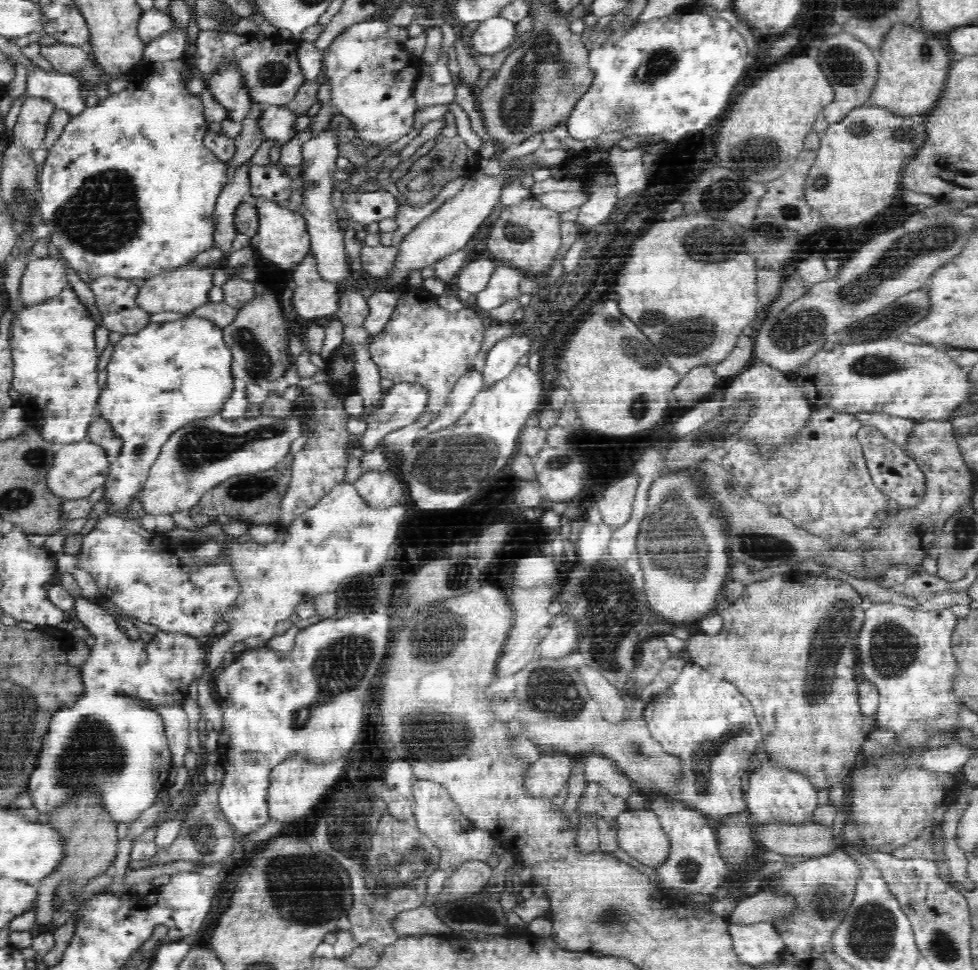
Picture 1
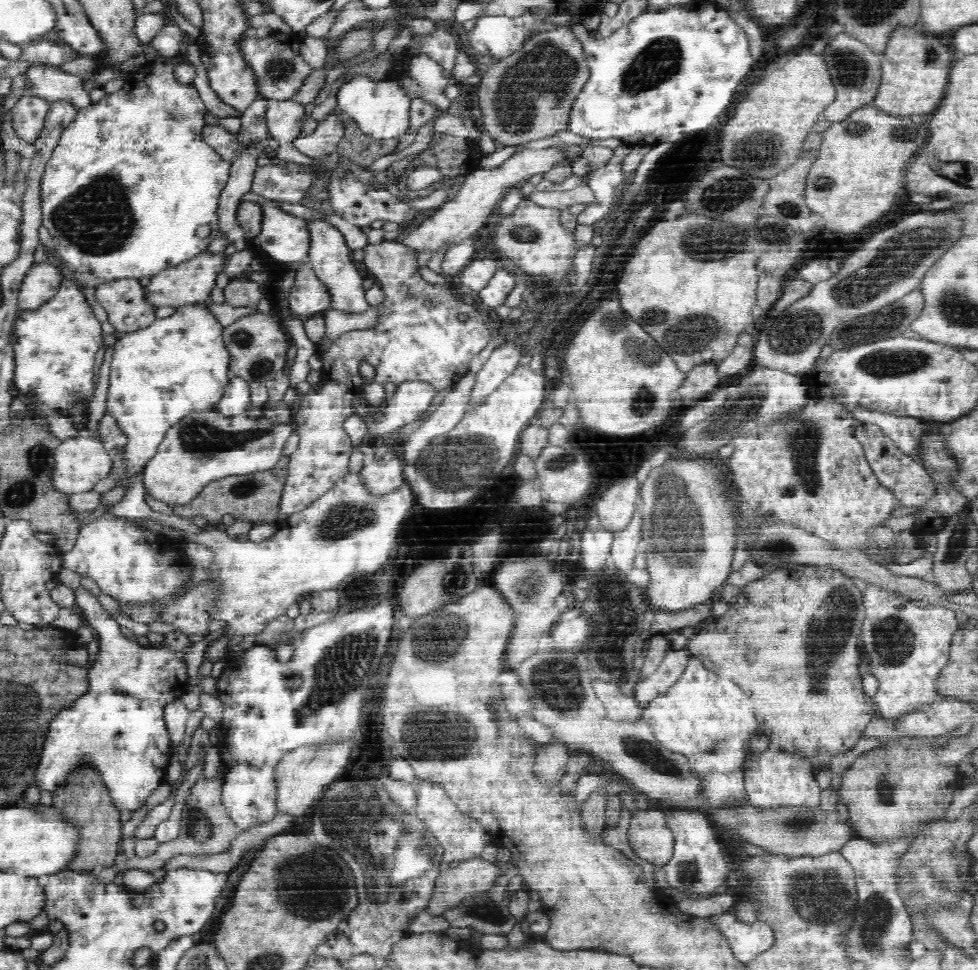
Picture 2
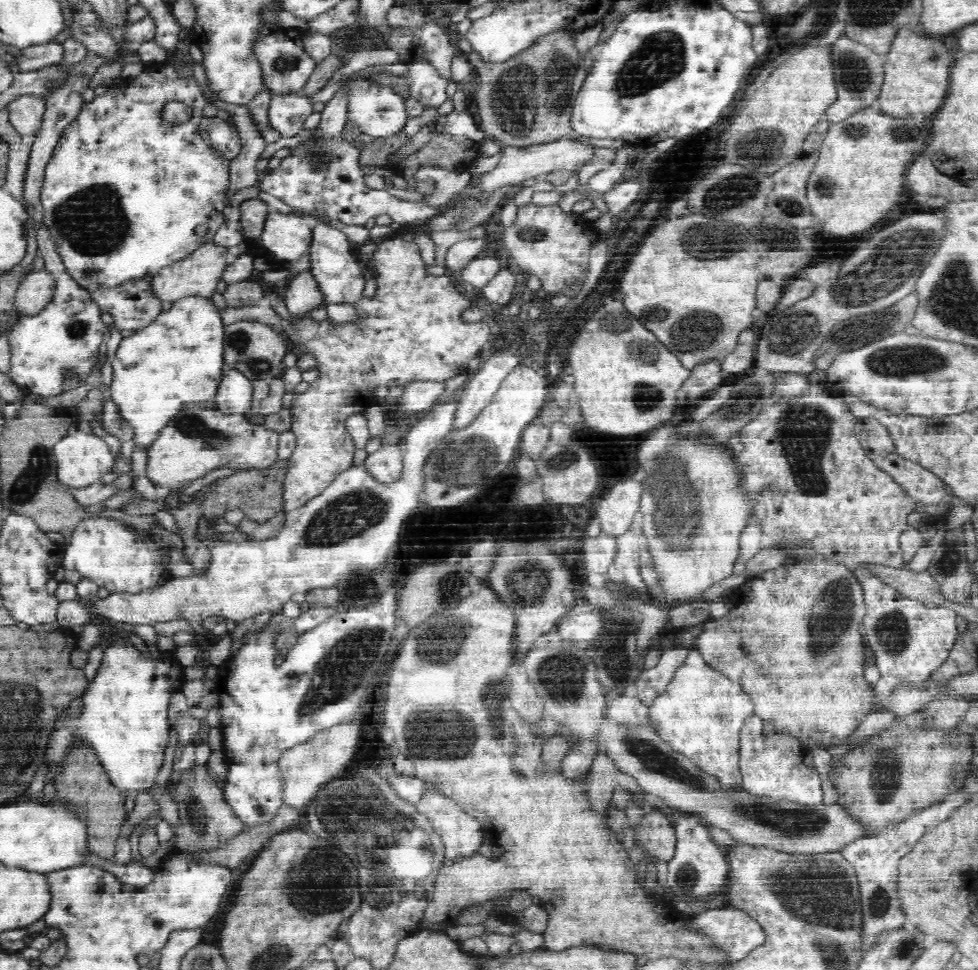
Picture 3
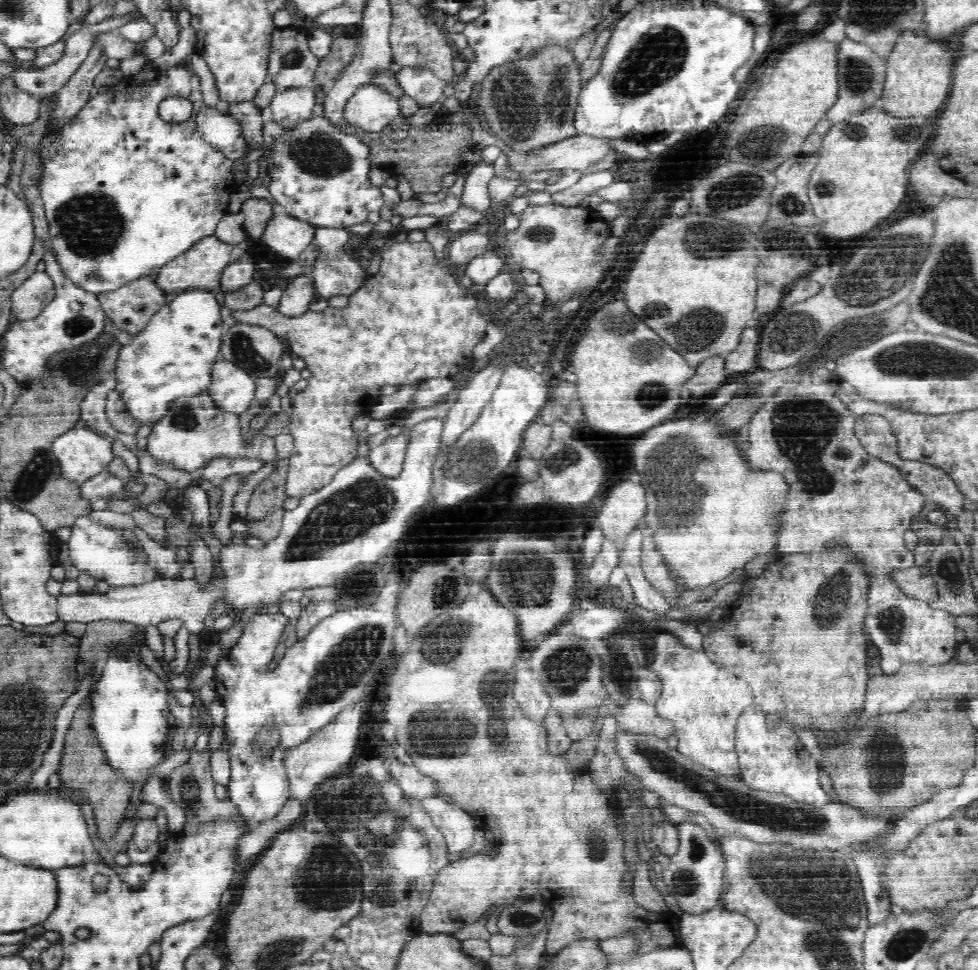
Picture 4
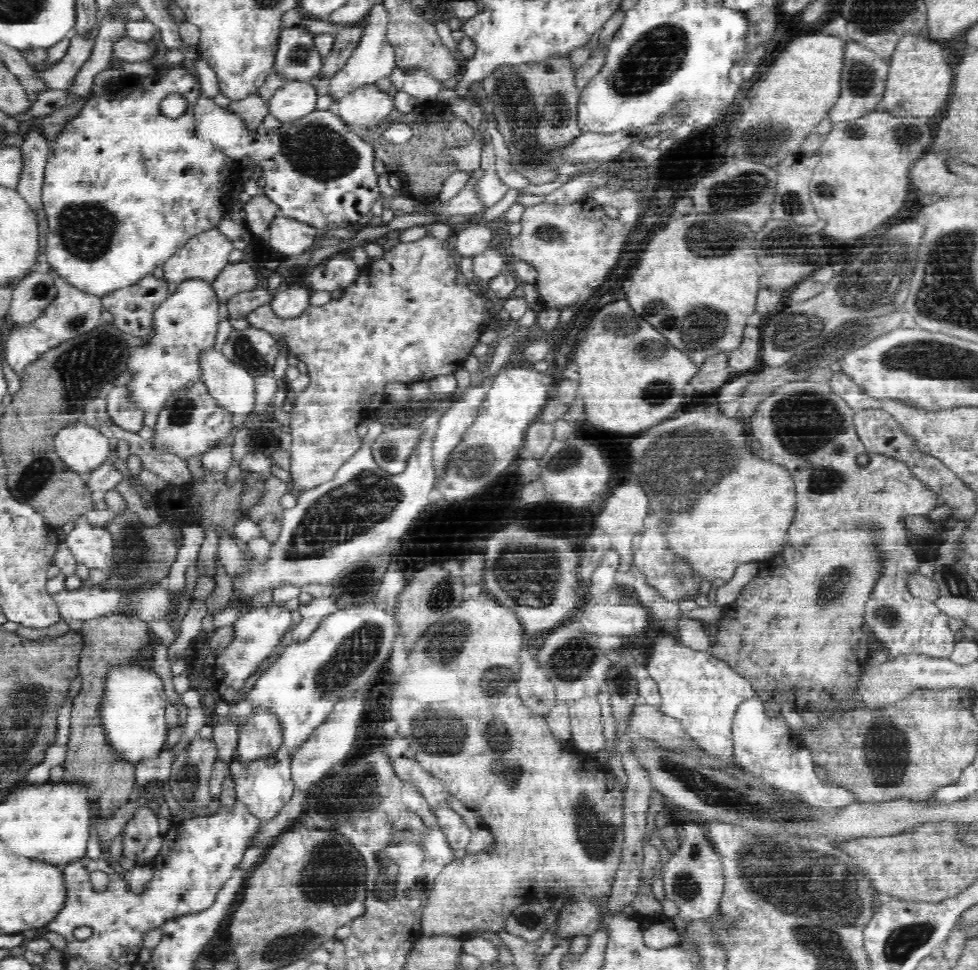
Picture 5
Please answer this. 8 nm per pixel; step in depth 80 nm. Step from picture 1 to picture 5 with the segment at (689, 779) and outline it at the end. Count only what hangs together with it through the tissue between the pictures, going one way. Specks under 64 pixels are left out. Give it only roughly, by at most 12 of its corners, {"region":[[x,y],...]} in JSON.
{"region":[[666,634],[647,669],[661,711],[732,760],[750,682]]}

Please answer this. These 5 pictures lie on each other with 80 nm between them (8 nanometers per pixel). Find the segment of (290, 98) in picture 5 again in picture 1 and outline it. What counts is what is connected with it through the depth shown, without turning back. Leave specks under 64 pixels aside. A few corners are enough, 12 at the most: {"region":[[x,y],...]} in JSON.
{"region":[[268,105],[259,118],[266,139],[282,145],[296,134],[287,105]]}

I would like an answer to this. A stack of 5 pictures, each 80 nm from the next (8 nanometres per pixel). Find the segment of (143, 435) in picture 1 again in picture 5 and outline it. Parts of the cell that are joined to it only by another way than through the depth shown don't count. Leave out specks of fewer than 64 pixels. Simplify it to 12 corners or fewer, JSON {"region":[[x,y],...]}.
{"region":[[190,276],[139,342],[131,398],[160,413],[215,347],[213,283]]}

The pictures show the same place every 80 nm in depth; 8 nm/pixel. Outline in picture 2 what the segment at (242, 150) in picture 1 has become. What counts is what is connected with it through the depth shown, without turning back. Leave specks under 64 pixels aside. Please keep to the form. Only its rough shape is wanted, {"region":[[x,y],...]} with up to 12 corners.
{"region":[[258,96],[240,116],[241,146],[268,138],[268,99]]}

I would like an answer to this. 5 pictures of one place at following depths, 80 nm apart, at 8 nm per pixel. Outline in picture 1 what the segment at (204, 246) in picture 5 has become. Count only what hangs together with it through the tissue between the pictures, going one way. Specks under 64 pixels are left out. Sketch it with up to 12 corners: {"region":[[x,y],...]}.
{"region":[[187,263],[147,278],[136,304],[186,315],[209,301],[212,271]]}

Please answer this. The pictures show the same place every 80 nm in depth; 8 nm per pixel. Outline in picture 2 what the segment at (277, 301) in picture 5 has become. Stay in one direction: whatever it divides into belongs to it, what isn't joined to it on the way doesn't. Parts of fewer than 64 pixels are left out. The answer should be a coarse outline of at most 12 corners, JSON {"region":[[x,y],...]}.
{"region":[[307,261],[296,268],[290,310],[303,318],[331,308],[328,287]]}

